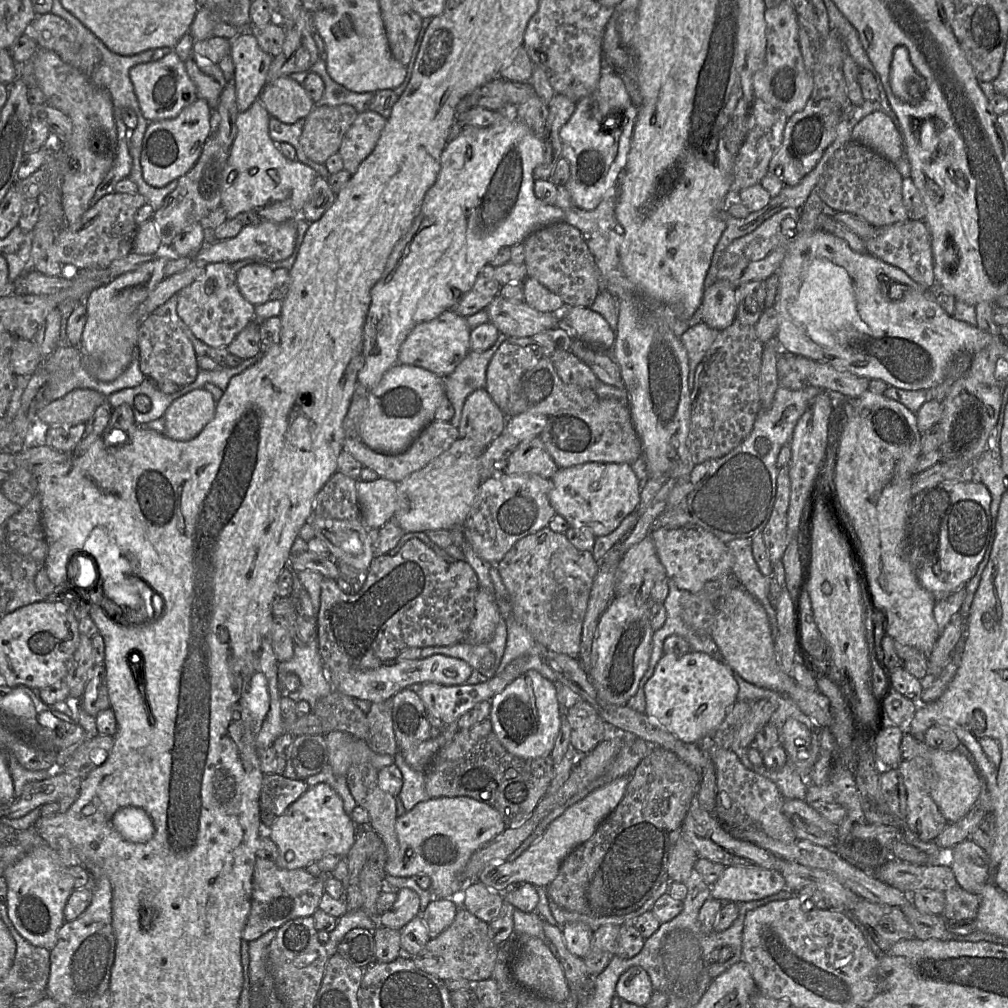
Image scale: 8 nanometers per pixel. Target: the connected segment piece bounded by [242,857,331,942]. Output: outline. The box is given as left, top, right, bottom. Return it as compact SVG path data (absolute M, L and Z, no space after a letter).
M257 857L253 872L251 909L242 939L250 942L271 929L278 929L290 920L312 916L319 907L328 875L331 874L314 876L308 873L305 868L284 869L278 867L273 861Z

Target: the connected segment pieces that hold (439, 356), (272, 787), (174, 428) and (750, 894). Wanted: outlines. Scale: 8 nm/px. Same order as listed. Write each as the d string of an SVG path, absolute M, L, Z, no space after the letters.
M447 310L437 318L416 325L400 346L398 363L426 369L444 378L451 374L471 351L470 331L466 318Z
M264 774L260 793L260 818L263 831L268 829L288 807L294 803L308 789L305 780L289 779L278 774Z
M197 388L176 399L164 414L165 435L173 440L195 438L213 419L216 411L212 394Z
M726 866L720 878L711 885L711 897L721 902L745 903L760 900L786 889L785 880L779 871L759 866Z

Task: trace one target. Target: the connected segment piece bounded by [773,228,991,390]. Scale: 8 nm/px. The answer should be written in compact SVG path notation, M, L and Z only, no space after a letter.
M817 229L808 234L795 234L794 240L784 255L777 271L778 290L775 297L774 308L777 312L778 327L776 337L783 351L802 356L804 358L829 364L841 372L850 372L867 379L877 379L904 390L928 390L939 385L946 376L946 371L957 358L972 359L973 355L984 349L990 342L991 336L980 330L975 325L955 319L948 315L944 309L931 296L929 289L914 282L905 272L899 268L887 264L866 253L853 251L846 241L834 236L822 229Z

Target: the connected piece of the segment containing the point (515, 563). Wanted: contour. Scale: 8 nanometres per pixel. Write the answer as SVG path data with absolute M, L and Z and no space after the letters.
M546 526L517 541L495 566L509 593L514 618L529 631L536 642L548 650L578 659L583 621L599 568L599 562L592 553L577 549L567 539L566 534L554 532Z

